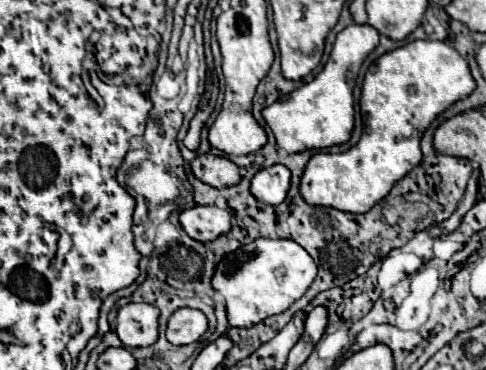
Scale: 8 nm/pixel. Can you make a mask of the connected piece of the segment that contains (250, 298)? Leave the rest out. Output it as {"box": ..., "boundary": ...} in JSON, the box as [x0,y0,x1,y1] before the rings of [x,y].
{"box":[211,239,317,327],"boundary":[[[255,239],[237,251],[225,255],[215,267],[211,287],[225,297],[227,323],[235,327],[251,327],[265,317],[287,311],[309,289],[317,275],[311,255],[291,239]]]}

